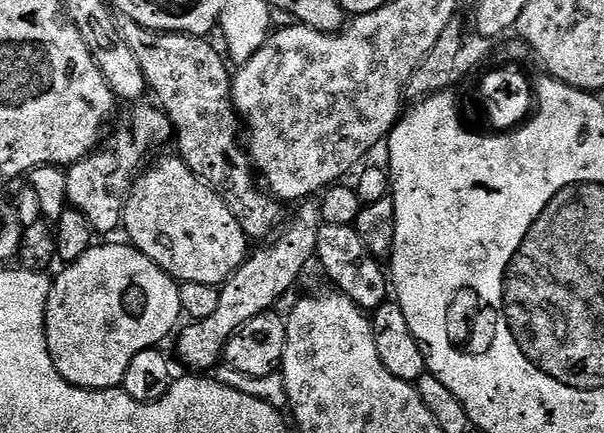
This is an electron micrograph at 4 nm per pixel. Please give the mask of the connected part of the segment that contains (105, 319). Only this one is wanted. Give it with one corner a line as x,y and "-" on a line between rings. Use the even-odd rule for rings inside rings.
94,244
80,256
79,260
69,263
65,268
62,276
55,277
51,283
49,292
49,302
46,305
46,339
49,342
50,353
55,358
57,370
70,384
76,387
82,387
85,390
111,390
121,387
124,376
127,375
129,364
137,352
151,350
159,347
171,333
171,336
177,331
179,324
184,316
182,309
182,292
181,285
177,279
171,277
150,260
142,252
136,249
132,244

